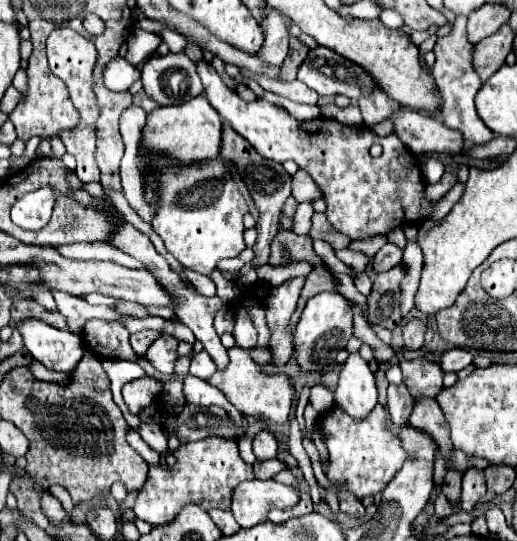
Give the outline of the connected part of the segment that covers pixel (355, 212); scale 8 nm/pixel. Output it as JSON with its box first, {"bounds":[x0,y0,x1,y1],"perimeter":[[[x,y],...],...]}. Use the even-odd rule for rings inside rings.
{"bounds":[198,61,432,241],"perimeter":[[[200,61],[198,63],[198,73],[202,75],[202,83],[204,83],[204,89],[206,89],[204,93],[206,93],[208,101],[210,101],[210,105],[262,157],[278,161],[278,163],[284,163],[284,161],[292,159],[298,165],[298,169],[304,169],[314,179],[314,183],[318,185],[318,189],[322,191],[322,197],[326,201],[326,211],[324,211],[326,219],[330,221],[330,225],[336,231],[342,231],[352,241],[368,239],[368,237],[374,237],[374,235],[388,235],[396,227],[402,227],[406,221],[408,223],[416,223],[416,221],[426,219],[426,217],[432,215],[432,203],[424,195],[426,183],[424,183],[422,167],[420,167],[418,159],[398,139],[398,135],[378,137],[376,133],[372,133],[364,125],[342,125],[336,119],[326,119],[326,117],[312,119],[308,123],[306,121],[298,121],[286,109],[276,107],[276,105],[272,105],[272,103],[268,103],[264,99],[256,99],[252,103],[246,103],[244,99],[240,99],[234,91],[230,91],[222,83],[220,75],[208,63]],[[374,143],[380,143],[382,149],[384,149],[380,157],[372,157],[370,155],[370,147]]]}

